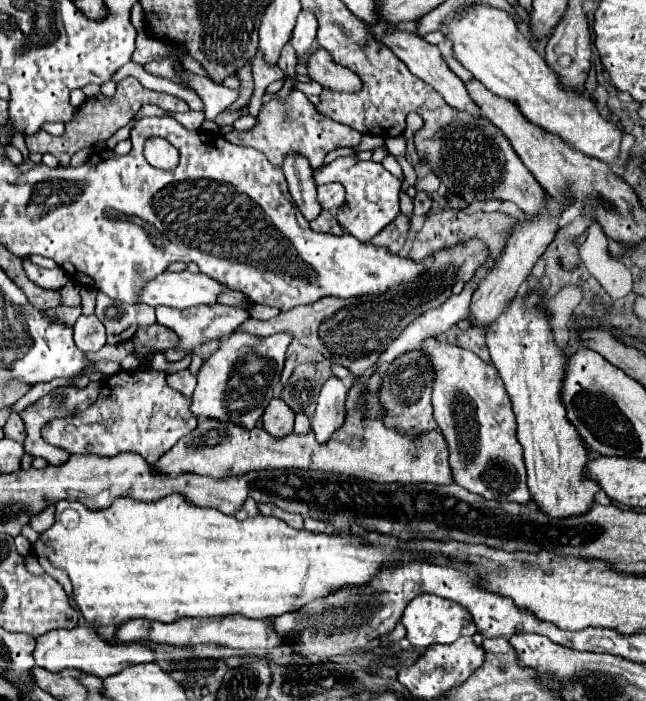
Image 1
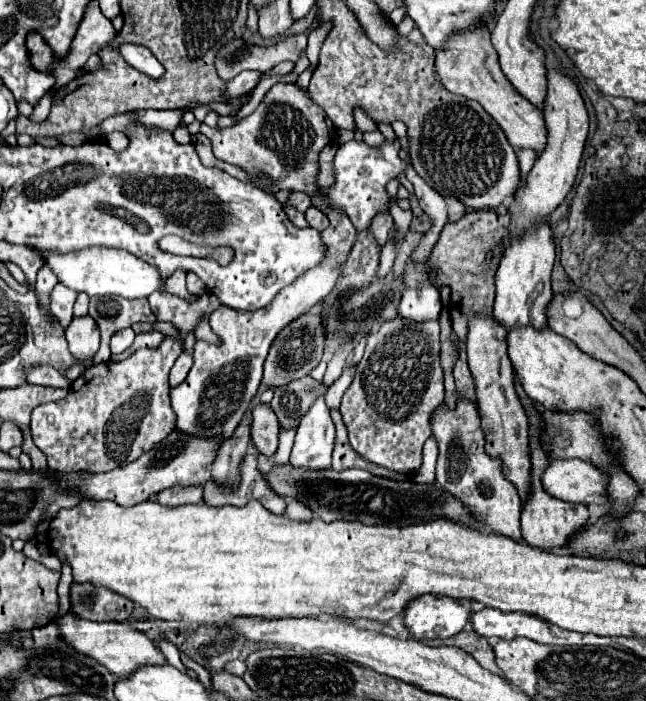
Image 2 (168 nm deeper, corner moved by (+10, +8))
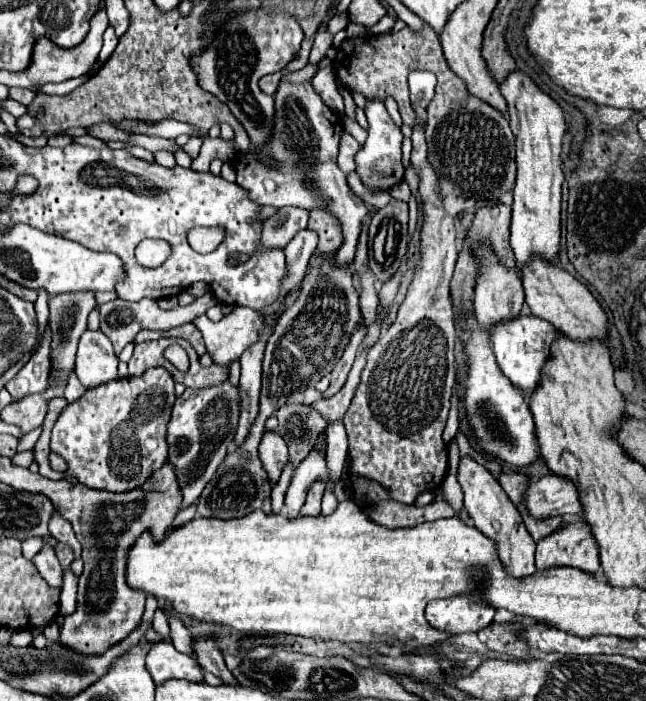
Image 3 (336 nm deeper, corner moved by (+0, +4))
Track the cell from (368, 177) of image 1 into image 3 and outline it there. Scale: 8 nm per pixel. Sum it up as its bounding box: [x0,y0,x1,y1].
[356,98,402,190]

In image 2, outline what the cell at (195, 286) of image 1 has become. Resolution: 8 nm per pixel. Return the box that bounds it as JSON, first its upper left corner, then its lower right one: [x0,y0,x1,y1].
[42,248,166,298]

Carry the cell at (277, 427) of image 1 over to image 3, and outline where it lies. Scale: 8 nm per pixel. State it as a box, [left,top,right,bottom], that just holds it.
[260,432,288,486]

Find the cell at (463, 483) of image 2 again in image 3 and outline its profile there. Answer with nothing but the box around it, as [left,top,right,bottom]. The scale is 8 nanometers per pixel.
[458,456,536,578]

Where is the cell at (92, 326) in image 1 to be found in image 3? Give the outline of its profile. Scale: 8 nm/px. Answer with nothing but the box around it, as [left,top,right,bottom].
[76,330,118,388]

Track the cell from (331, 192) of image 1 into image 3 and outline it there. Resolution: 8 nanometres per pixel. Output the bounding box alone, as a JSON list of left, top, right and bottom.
[262,206,308,248]

